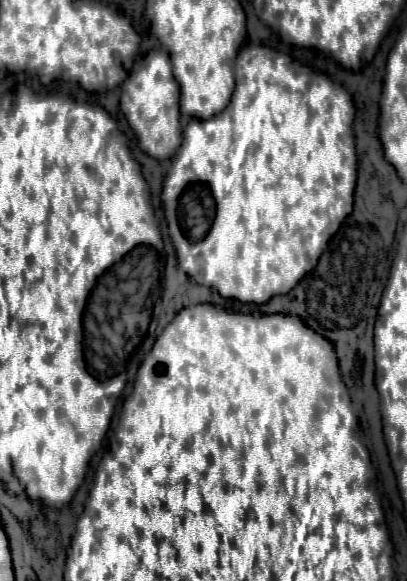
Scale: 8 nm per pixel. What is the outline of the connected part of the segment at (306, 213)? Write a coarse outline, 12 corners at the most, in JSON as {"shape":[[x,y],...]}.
{"shape":[[265,46],[163,182],[179,268],[287,294],[353,210],[355,106]]}

